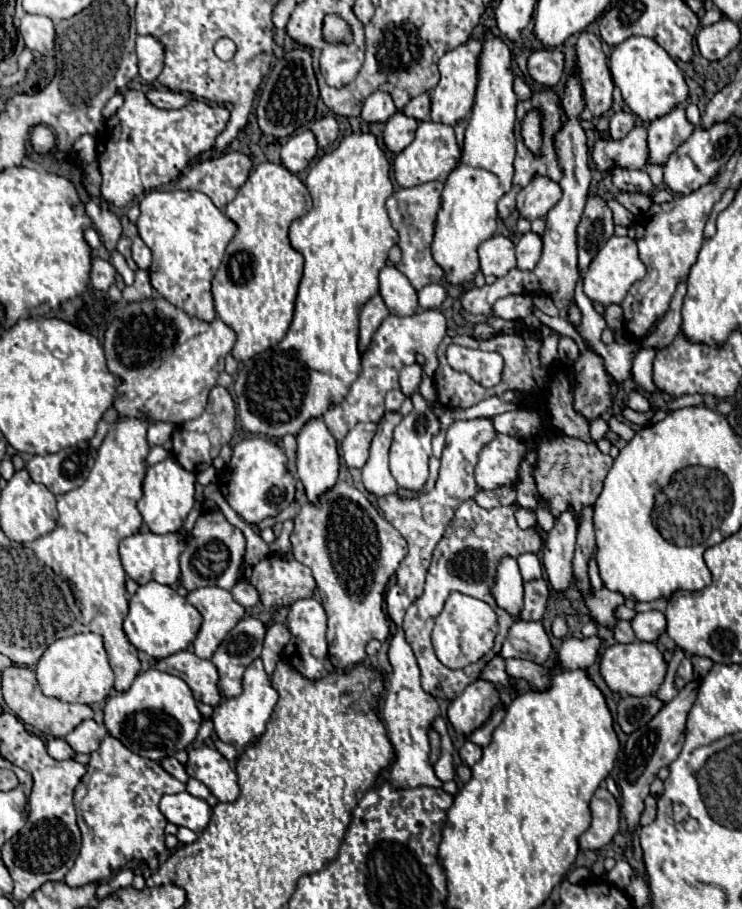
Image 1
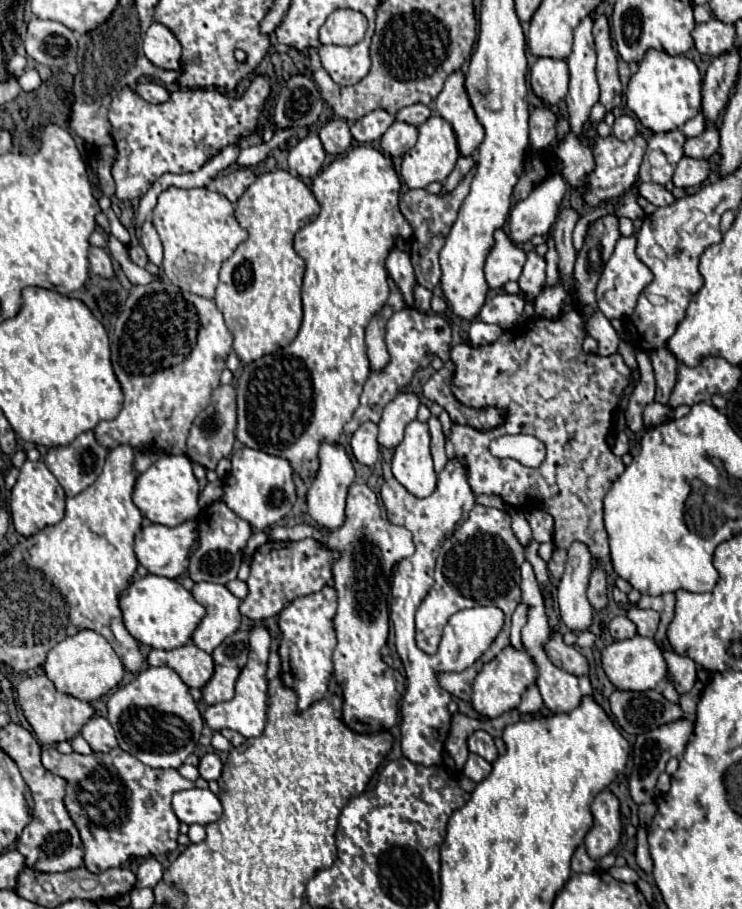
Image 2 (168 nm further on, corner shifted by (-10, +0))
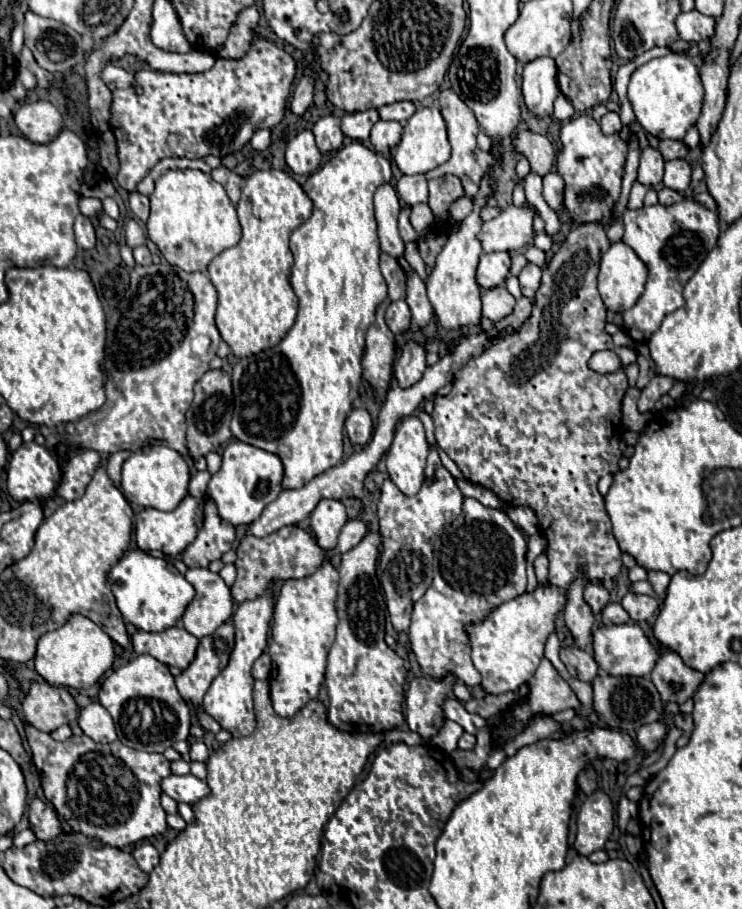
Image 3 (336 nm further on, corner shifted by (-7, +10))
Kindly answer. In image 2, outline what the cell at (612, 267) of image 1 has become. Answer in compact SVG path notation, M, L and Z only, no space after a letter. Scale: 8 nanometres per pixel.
M634 236L620 238L612 258L606 262L604 272L600 276L600 282L598 282L598 288L596 288L596 300L598 300L600 312L604 312L604 316L610 318L610 320L612 318L622 320L622 318L630 316L636 308L636 300L638 300L640 292L652 282L650 268L638 260L634 250L636 250L636 238Z

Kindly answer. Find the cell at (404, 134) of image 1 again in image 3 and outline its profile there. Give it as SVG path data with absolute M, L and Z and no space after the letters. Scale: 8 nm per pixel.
M379 120L371 130L371 144L383 156L389 156L389 150L395 148L401 140L403 126L395 120Z

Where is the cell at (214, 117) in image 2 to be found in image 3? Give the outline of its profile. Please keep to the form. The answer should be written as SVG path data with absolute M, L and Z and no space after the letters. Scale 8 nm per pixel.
M253 38L247 56L243 56L241 60L217 58L215 66L213 66L211 70L207 70L207 72L199 72L199 74L171 74L171 72L167 74L167 72L155 72L155 70L141 70L141 72L137 72L137 74L135 74L135 80L137 80L137 84L143 88L143 94L137 94L137 92L133 90L133 86L129 86L129 88L125 88L125 90L113 90L113 104L111 104L111 120L109 120L109 124L111 124L111 130L113 130L115 138L117 138L117 156L119 156L119 164L121 164L119 174L117 174L119 186L125 188L125 190L129 190L129 192L135 190L137 182L139 182L159 160L163 160L163 158L173 158L175 154L177 154L179 158L203 158L203 156L207 156L207 154L215 154L215 156L221 156L221 158L223 158L223 156L235 152L235 150L241 150L241 148L251 140L251 136L255 134L255 130L259 130L259 128L273 128L273 126L277 126L277 124L281 122L283 110L285 110L285 98L287 98L287 94L289 94L289 86L291 86L291 82L293 82L293 76L295 76L295 62L293 62L293 58L291 58L285 50L277 48L275 44L271 44L271 42L263 40L263 38Z

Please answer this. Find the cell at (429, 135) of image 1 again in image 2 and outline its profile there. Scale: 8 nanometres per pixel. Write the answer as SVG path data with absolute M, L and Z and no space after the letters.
M432 114L424 124L418 126L418 140L416 144L404 154L402 160L402 180L406 182L408 188L426 188L432 182L444 182L448 174L454 170L456 160L458 160L458 144L452 132L452 126L438 114Z

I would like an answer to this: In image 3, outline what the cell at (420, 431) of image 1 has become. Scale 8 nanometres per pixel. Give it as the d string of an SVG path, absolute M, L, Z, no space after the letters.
M411 414L401 420L395 430L395 438L387 450L387 472L397 488L413 496L419 492L425 480L425 458L429 452L429 442L425 438L425 428L421 420Z

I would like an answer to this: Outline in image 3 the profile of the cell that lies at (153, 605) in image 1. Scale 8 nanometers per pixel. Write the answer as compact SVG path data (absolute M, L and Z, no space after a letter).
M141 550L127 552L113 566L111 590L115 594L115 600L123 618L131 622L135 628L145 632L163 632L175 626L183 618L187 604L191 604L191 600L195 598L195 590L185 580L185 576L177 572L177 568L171 562L149 556Z

